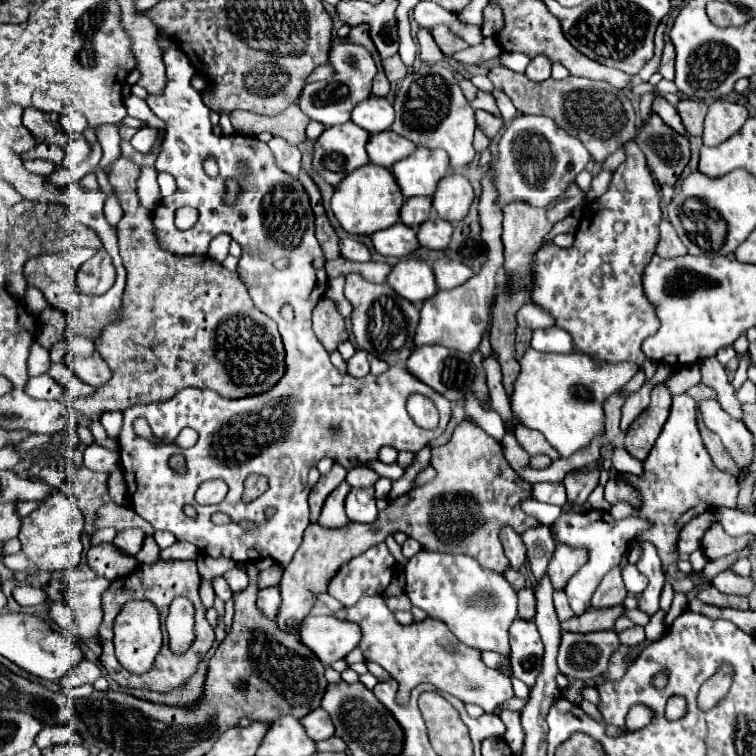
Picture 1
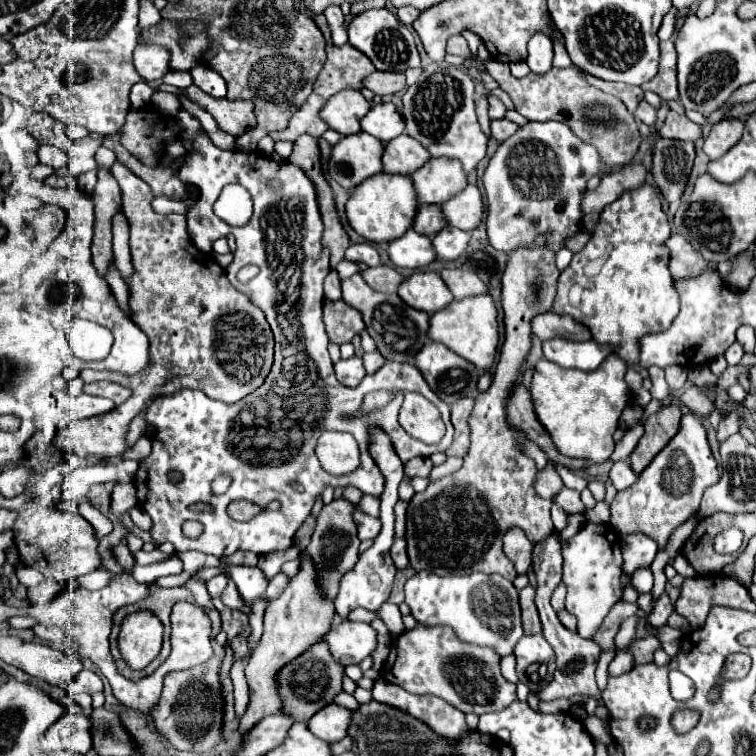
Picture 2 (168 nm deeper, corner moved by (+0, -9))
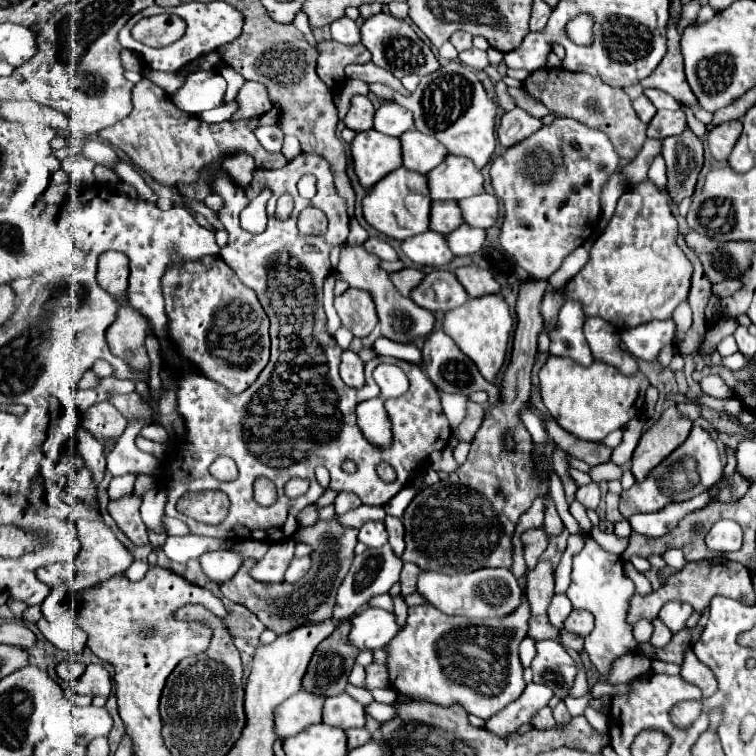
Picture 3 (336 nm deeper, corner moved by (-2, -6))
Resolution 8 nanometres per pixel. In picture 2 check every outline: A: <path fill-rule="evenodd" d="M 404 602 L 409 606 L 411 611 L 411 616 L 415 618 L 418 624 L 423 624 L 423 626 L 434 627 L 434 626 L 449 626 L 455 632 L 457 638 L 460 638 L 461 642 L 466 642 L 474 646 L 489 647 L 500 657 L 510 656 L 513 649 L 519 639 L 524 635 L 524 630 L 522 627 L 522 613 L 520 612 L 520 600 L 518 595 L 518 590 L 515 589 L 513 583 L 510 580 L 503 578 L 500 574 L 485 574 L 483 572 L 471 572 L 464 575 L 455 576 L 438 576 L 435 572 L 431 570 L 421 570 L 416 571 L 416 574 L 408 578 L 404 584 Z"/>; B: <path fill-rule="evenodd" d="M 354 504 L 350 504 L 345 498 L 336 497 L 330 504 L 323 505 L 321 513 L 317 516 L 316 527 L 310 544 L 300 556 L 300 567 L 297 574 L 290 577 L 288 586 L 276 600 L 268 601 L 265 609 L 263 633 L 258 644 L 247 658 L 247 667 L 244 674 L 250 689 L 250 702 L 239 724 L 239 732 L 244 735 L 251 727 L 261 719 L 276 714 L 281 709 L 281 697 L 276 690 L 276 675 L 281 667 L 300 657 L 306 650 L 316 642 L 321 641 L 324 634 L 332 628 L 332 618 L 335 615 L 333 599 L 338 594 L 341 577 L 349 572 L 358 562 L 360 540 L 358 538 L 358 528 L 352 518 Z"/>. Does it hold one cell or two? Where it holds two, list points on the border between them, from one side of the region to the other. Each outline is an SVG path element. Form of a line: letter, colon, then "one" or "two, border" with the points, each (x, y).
A: one
B: two, border (304, 554), (306, 553), (310, 557), (322, 589), (332, 600)

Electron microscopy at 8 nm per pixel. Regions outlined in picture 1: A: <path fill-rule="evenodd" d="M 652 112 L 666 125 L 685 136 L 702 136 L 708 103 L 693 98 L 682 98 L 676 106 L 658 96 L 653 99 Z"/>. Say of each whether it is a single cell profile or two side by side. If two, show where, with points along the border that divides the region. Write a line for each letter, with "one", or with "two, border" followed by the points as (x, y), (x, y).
A: two, border (676, 106), (677, 116), (687, 135)

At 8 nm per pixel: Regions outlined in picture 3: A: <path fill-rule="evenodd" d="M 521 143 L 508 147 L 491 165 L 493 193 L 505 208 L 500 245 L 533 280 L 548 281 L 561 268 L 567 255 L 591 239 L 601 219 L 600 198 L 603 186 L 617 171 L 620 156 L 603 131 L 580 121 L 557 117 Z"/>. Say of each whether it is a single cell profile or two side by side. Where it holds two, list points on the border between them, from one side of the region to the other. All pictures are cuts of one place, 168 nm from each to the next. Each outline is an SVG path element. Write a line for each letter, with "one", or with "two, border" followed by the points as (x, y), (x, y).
A: one

